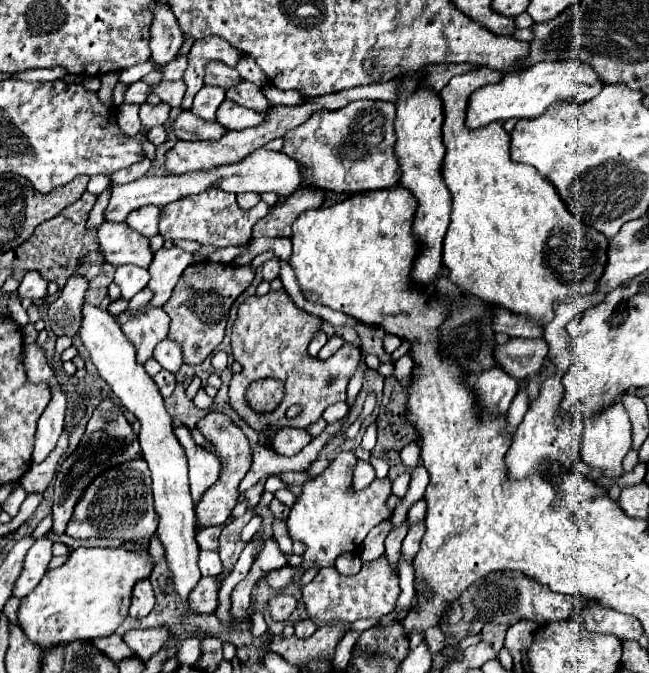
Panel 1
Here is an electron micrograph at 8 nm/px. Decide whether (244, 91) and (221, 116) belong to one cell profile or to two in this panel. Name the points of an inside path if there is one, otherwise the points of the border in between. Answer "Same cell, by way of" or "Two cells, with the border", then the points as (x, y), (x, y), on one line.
Two cells, with the border (226, 99), (232, 99), (234, 102), (236, 102), (236, 104), (239, 104), (240, 106), (251, 108), (253, 111), (259, 112), (259, 115), (266, 114)

